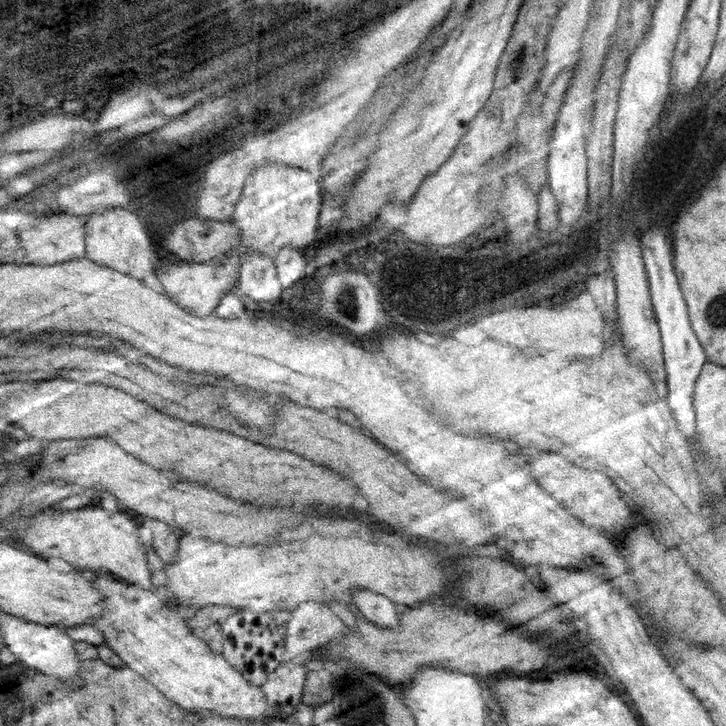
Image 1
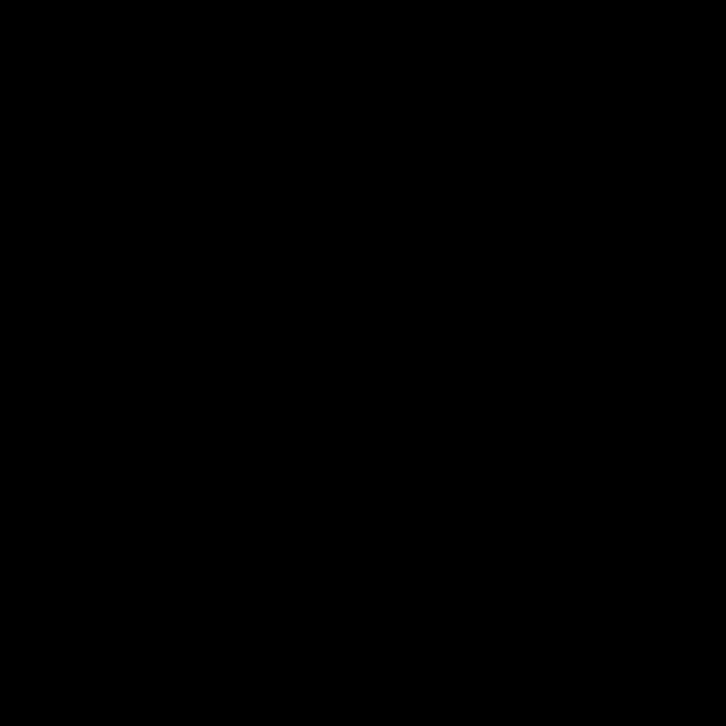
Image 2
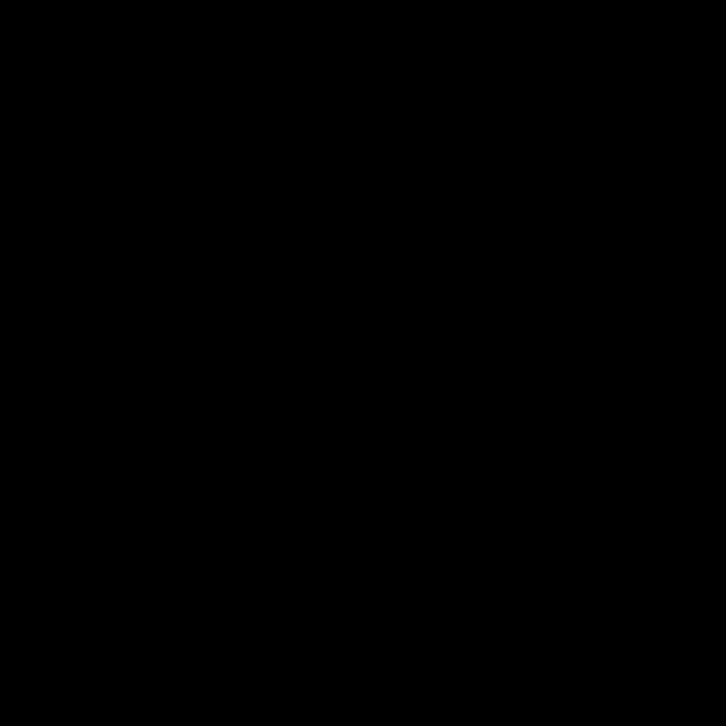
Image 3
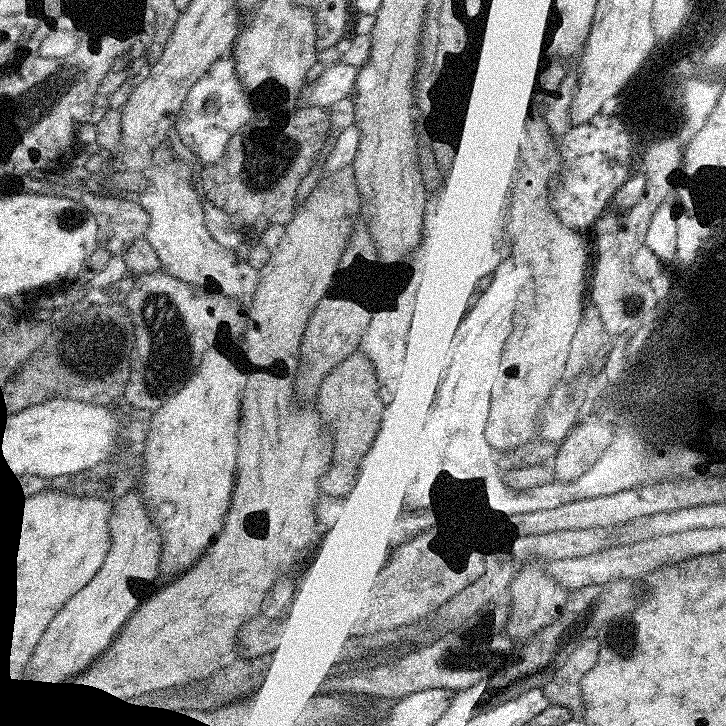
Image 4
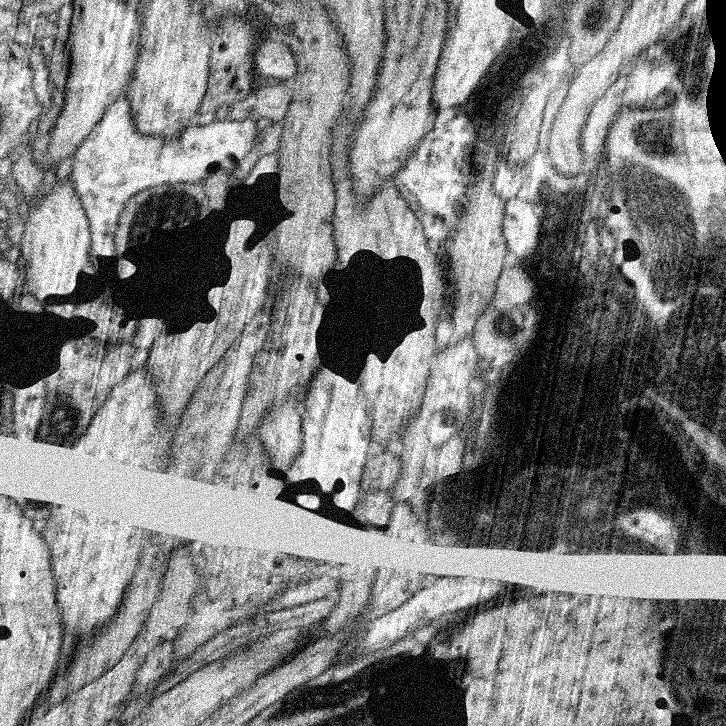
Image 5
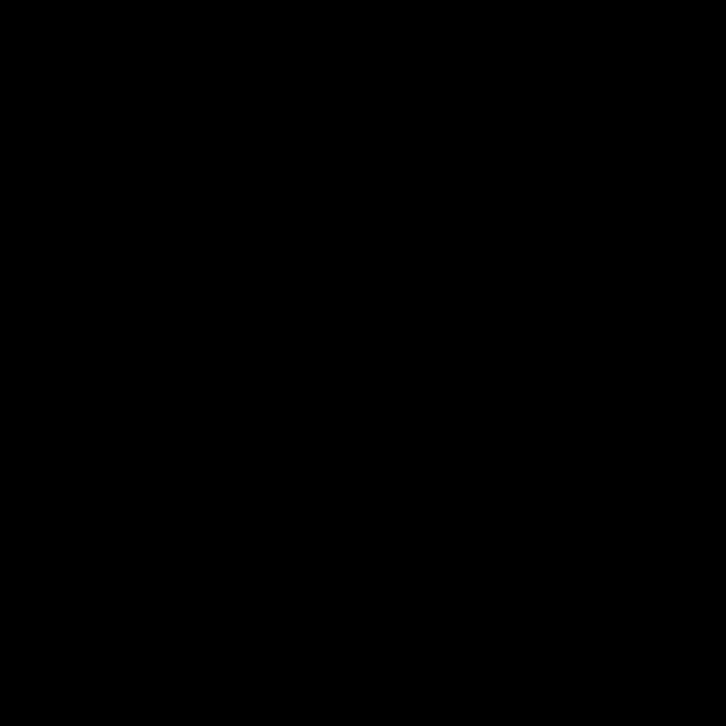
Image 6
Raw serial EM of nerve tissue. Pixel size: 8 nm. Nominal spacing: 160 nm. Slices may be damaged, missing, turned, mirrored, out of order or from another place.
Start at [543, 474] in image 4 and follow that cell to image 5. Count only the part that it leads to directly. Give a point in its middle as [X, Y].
[247, 574]

